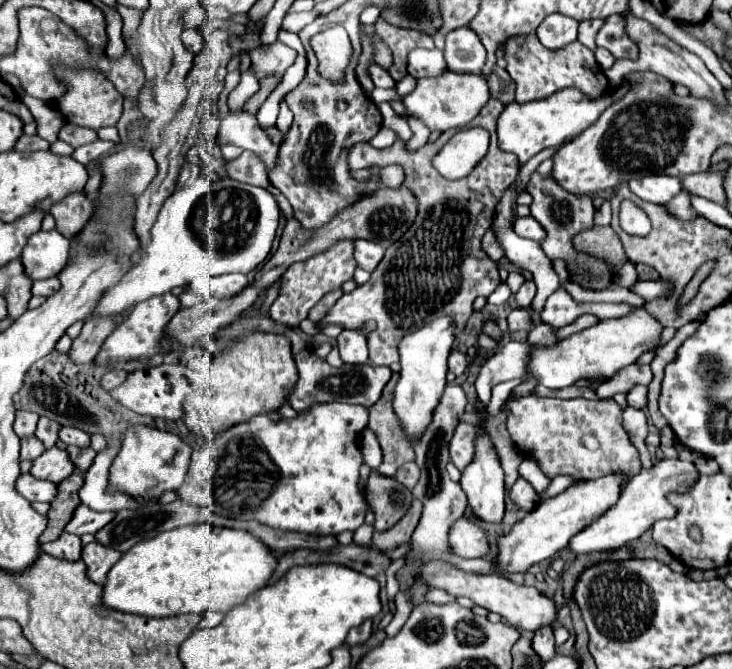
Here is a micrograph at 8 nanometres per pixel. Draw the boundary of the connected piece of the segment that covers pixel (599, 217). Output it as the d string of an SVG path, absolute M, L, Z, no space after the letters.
M604 200L604 204L596 210L594 220L596 220L596 226L609 226L611 224L612 210L608 200Z

